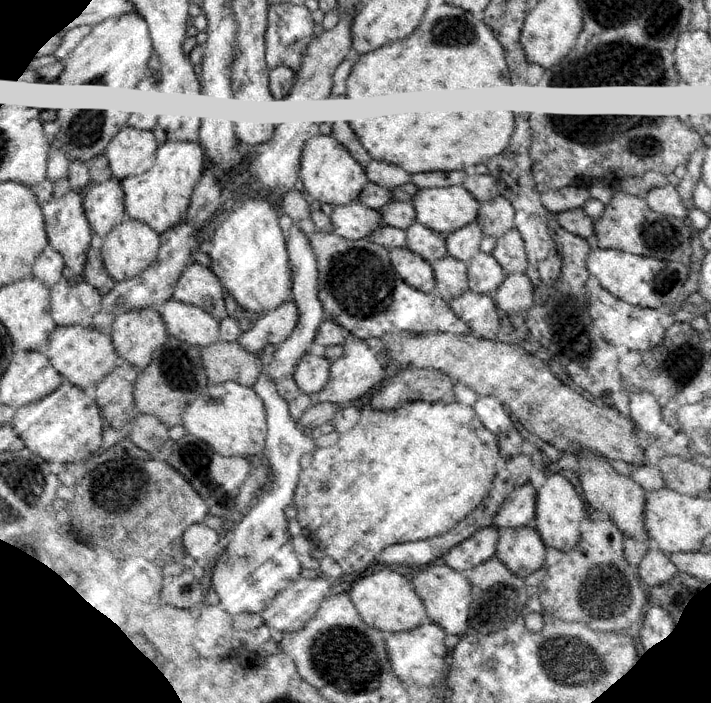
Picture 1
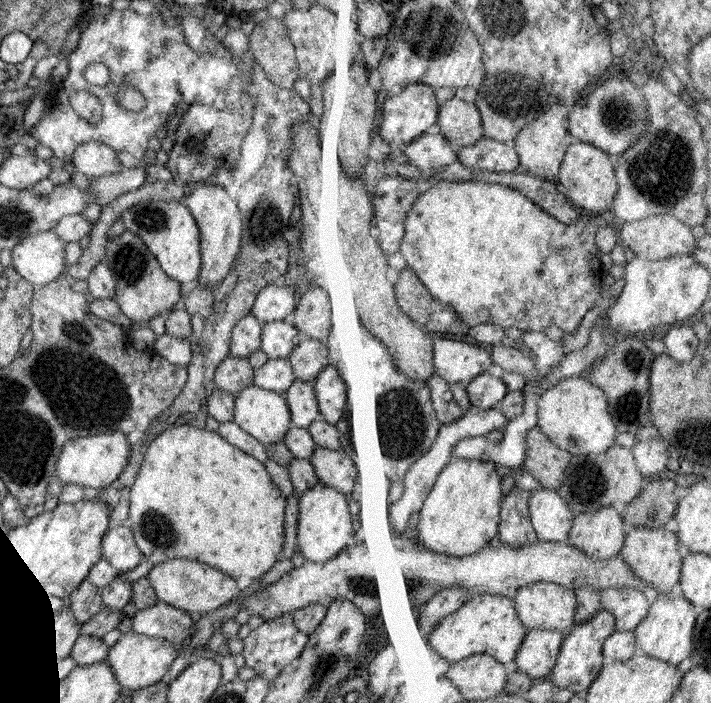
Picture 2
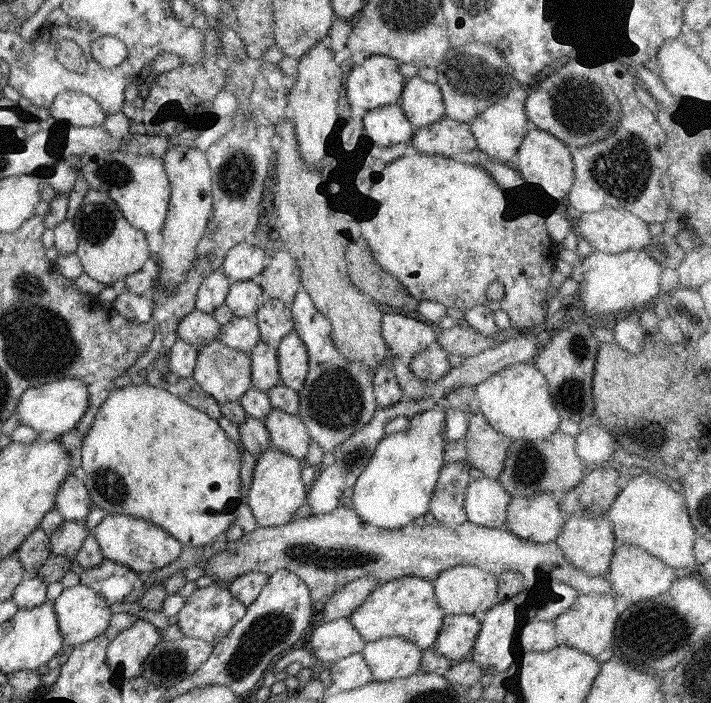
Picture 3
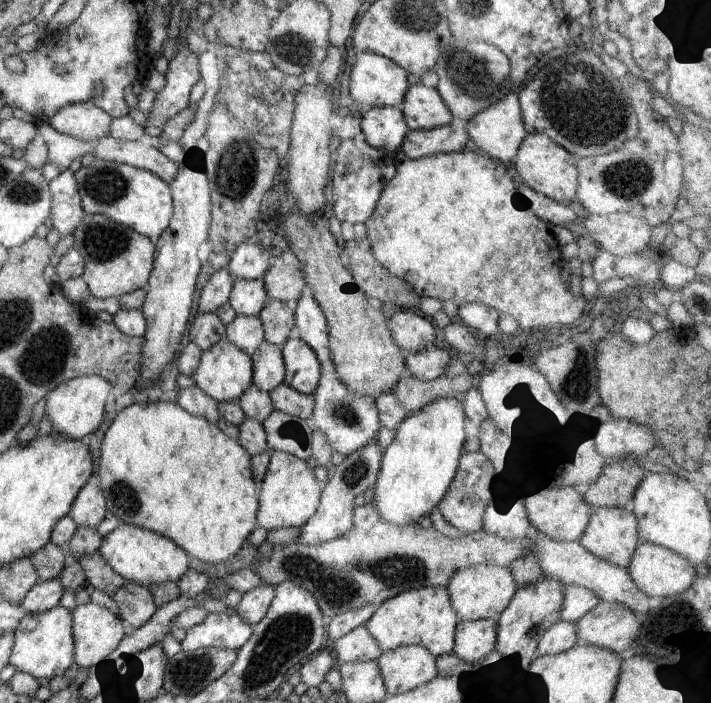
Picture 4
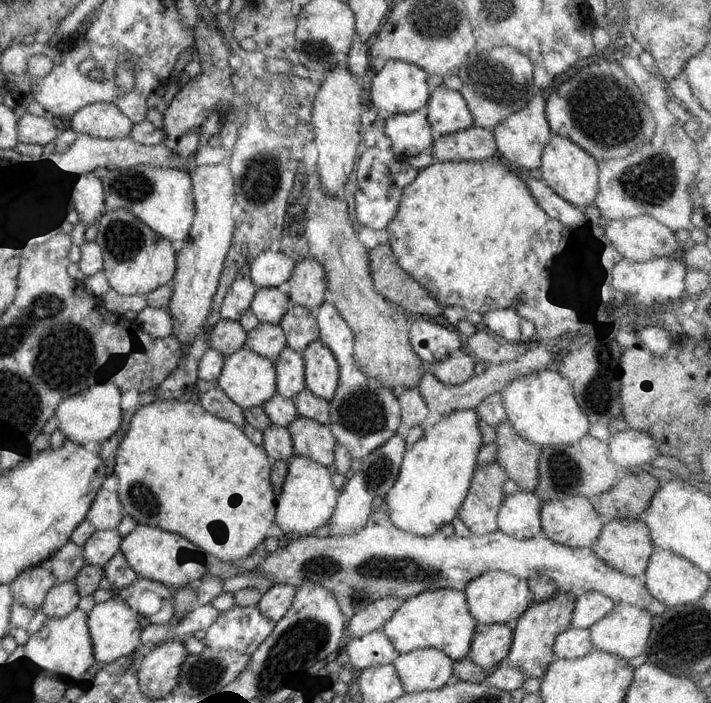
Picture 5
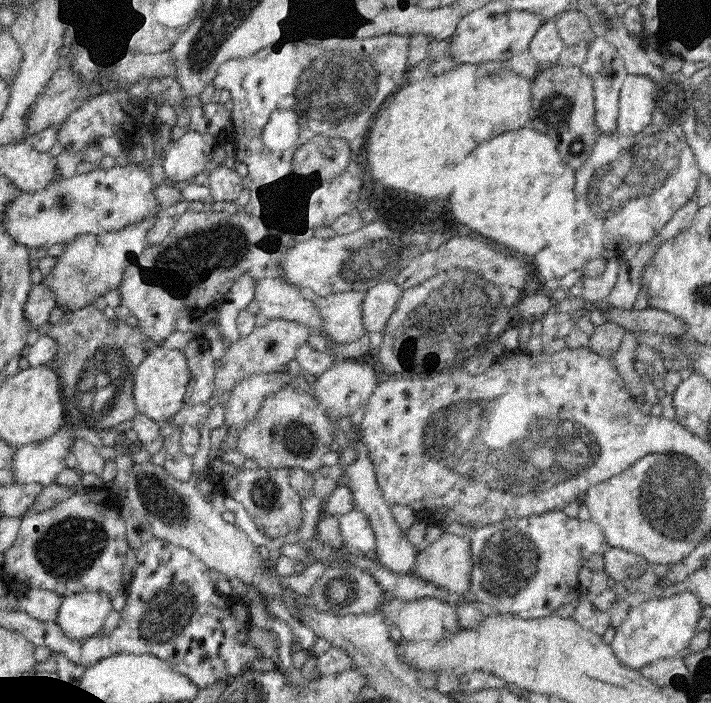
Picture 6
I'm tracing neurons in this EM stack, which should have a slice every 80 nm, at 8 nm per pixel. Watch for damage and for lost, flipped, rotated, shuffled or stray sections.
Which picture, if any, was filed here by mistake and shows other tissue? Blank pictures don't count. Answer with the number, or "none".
6

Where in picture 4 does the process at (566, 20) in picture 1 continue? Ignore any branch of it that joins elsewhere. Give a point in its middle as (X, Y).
(77, 407)

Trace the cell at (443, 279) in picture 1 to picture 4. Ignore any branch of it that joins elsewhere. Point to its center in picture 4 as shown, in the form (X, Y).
(278, 318)

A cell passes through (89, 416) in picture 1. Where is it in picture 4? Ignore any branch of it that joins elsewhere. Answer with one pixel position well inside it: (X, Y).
(673, 514)

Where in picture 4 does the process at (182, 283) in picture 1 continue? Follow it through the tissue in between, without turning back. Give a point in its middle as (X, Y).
(469, 493)

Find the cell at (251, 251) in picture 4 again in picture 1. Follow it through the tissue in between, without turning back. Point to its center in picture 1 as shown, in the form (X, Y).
(515, 296)

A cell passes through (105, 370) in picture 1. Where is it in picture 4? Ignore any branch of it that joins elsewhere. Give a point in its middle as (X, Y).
(613, 534)

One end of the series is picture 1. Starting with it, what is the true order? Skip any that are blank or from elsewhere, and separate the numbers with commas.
1, 2, 3, 5, 4

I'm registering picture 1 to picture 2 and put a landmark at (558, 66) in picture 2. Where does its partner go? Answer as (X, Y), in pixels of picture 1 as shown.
(489, 662)

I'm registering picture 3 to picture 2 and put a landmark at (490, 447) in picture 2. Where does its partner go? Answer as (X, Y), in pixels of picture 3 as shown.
(431, 428)

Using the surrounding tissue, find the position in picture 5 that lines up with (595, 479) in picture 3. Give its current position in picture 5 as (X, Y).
(624, 486)

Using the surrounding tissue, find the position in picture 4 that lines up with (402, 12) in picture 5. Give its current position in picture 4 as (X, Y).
(378, 9)

